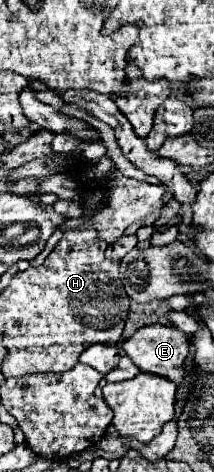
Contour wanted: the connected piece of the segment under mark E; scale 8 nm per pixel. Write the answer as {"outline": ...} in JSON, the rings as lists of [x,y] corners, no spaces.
{"outline":[[[144,326],[132,338],[124,340],[120,346],[142,372],[158,374],[162,378],[168,378],[176,386],[182,386],[186,376],[184,362],[190,356],[190,340],[182,330],[168,328],[168,326]]]}

